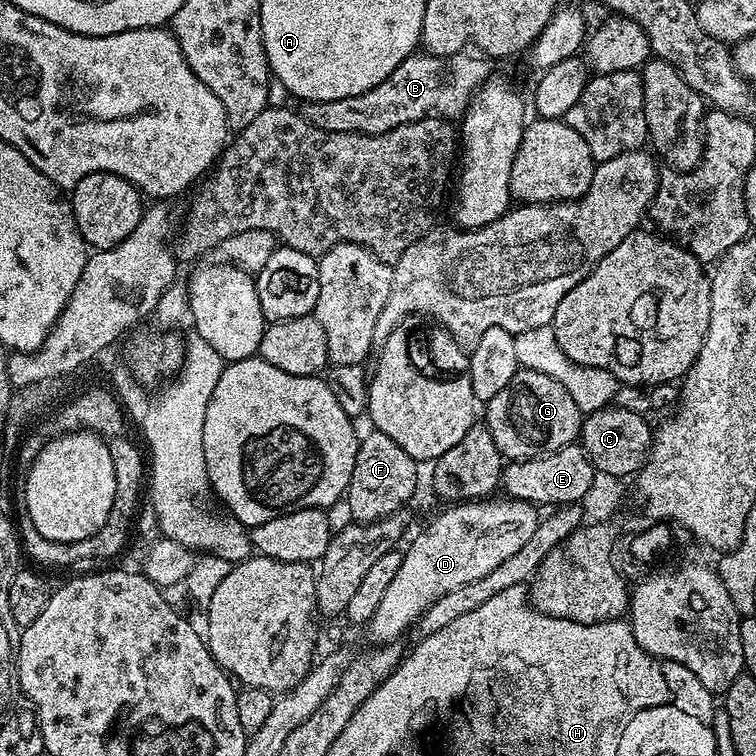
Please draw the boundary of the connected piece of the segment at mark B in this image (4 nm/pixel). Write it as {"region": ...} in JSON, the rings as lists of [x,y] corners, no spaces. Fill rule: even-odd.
{"region":[[[467,51],[456,56],[413,54],[406,57],[385,80],[378,82],[374,90],[366,90],[366,94],[338,98],[334,102],[304,102],[299,105],[298,111],[306,122],[318,126],[318,130],[360,132],[364,136],[377,136],[433,114],[460,118],[490,75],[489,61],[483,55],[468,55]]]}

